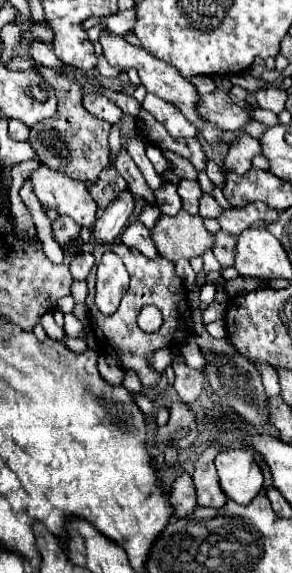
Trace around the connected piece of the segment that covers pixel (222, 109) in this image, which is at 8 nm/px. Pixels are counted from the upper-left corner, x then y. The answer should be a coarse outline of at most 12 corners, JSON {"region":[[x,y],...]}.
{"region":[[231,82],[201,100],[201,116],[221,130],[241,130],[249,114],[229,98]]}

